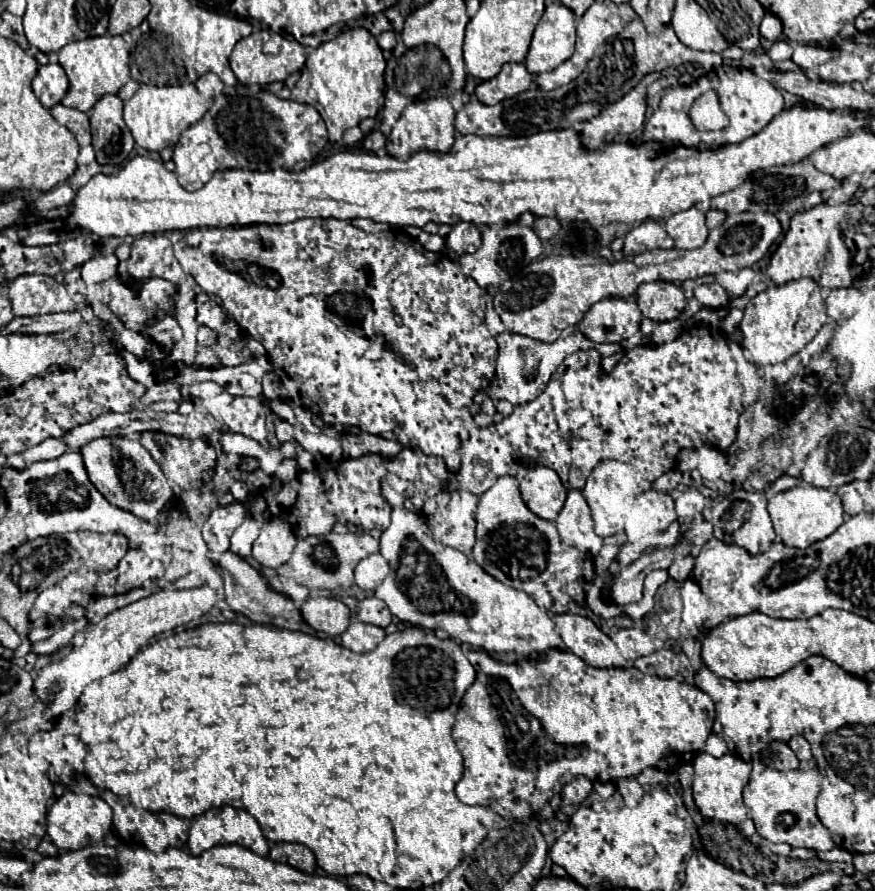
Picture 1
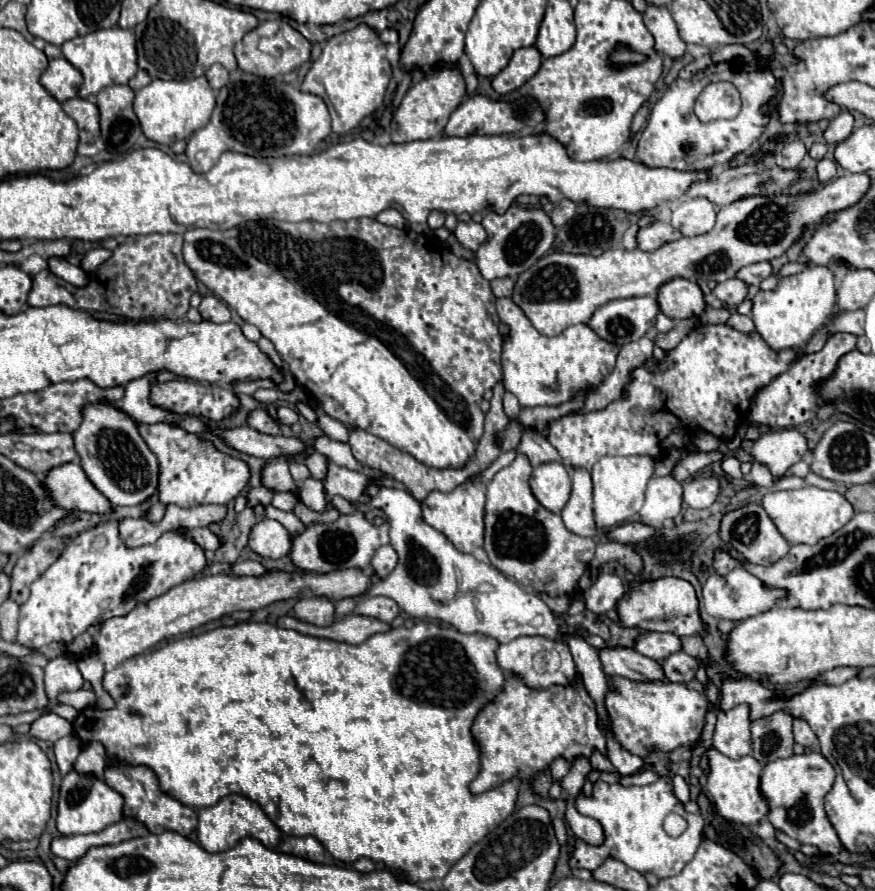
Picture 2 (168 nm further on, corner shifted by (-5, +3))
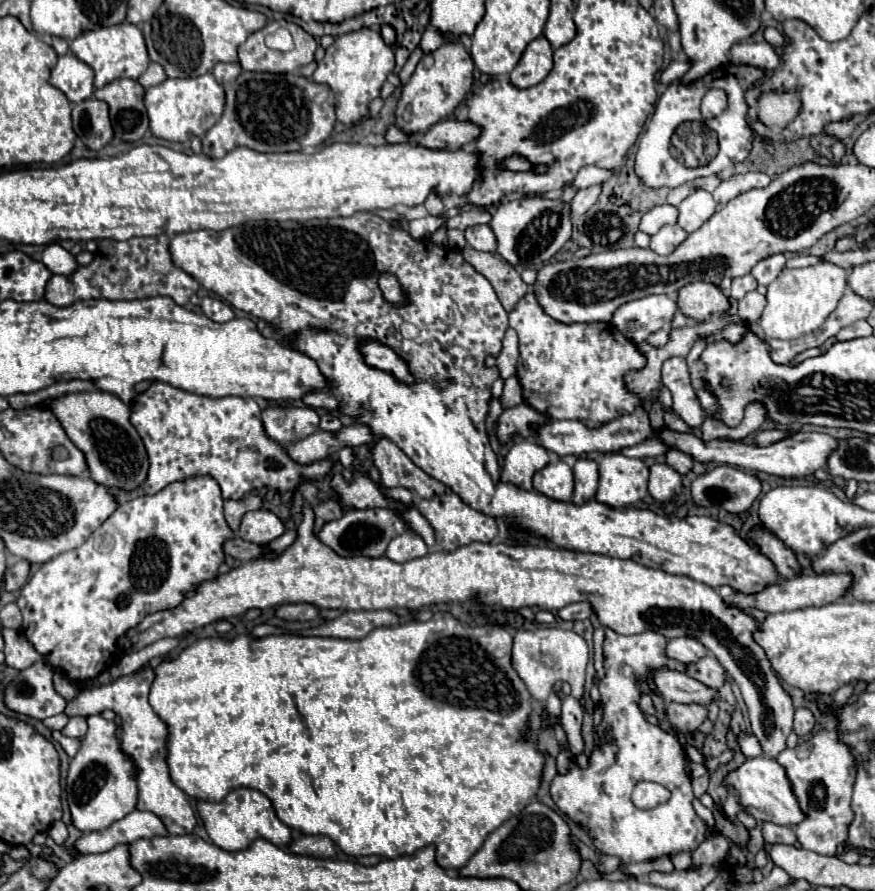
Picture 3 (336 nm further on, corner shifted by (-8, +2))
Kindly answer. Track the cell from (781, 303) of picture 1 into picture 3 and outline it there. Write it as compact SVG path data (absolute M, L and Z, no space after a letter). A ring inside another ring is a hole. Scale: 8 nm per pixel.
M819 263L803 269L783 269L767 287L767 305L761 315L761 329L771 339L799 339L819 329L829 313L837 307L847 287L847 271L833 263Z

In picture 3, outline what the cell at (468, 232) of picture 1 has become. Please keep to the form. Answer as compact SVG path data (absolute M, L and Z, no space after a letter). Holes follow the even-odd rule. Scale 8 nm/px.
M489 225L467 227L465 229L465 239L477 251L489 251L489 253L493 253L495 251L495 245L497 245L495 235L493 235L493 231L491 231Z

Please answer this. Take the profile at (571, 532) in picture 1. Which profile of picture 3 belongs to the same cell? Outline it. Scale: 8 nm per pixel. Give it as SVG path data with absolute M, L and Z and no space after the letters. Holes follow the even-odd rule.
M577 459L573 465L573 475L575 475L575 493L571 501L575 505L583 505L597 493L597 477L599 477L597 463L589 459Z

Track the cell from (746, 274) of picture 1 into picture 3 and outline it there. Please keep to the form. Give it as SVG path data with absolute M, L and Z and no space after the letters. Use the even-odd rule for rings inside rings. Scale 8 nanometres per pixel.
M771 255L763 261L759 261L751 275L757 279L759 285L769 285L771 281L775 281L775 277L779 275L779 271L785 267L785 257L783 255Z

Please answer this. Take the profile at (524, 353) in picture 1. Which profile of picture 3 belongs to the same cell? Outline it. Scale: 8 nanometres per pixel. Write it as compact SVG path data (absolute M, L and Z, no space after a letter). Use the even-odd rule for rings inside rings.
M527 293L519 305L509 313L509 325L519 335L519 361L517 361L517 379L523 389L523 401L535 411L549 415L553 419L581 419L587 423L605 423L613 421L621 413L633 411L641 401L627 391L623 375L631 369L641 369L645 357L637 351L637 345L627 341L613 325L609 323L557 323L543 313L533 293Z

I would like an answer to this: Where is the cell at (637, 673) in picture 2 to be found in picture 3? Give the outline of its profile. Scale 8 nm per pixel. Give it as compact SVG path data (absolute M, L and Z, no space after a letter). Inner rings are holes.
M669 667L655 669L653 671L653 681L655 681L657 693L667 703L675 701L675 703L699 703L699 705L707 705L717 695L715 689L709 689L703 683L687 677L685 673L669 669Z

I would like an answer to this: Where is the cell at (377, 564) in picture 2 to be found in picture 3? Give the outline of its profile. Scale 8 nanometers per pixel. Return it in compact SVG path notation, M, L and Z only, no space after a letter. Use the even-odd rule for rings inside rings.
M403 533L399 537L395 537L387 551L385 551L385 557L389 557L391 561L397 561L397 563L403 563L403 561L411 561L411 559L417 559L417 557L423 557L427 555L427 545L421 537L415 537L413 533Z

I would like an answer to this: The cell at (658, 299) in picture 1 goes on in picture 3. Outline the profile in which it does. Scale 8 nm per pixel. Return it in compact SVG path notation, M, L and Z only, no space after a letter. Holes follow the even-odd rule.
M691 283L679 289L677 307L693 321L705 321L711 315L721 315L729 309L727 297L713 283Z

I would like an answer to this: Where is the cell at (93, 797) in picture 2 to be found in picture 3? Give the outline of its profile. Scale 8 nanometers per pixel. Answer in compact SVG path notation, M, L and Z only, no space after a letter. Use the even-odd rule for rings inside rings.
M87 717L87 735L79 753L71 759L67 773L67 803L73 825L83 831L101 831L123 819L137 805L137 785L133 781L135 767L131 759L121 751L119 739L115 739L115 723L101 717Z

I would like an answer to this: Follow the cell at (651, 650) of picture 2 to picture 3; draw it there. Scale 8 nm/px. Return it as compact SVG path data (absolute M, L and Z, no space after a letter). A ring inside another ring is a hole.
M677 637L677 639L667 641L665 655L669 659L681 661L681 663L693 663L693 661L705 657L707 649L699 641L695 641L693 637Z

